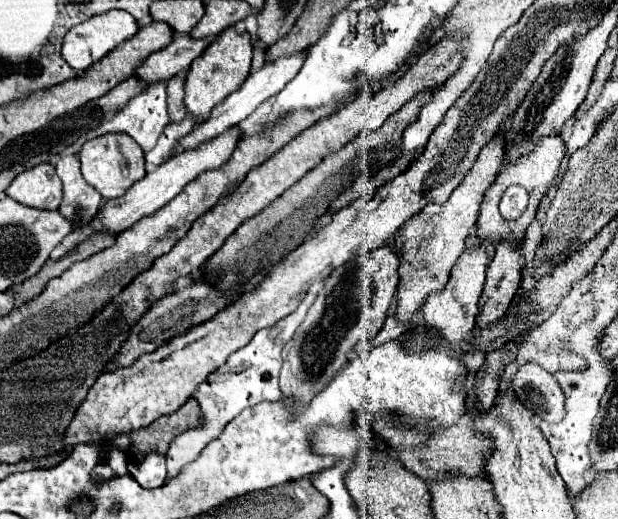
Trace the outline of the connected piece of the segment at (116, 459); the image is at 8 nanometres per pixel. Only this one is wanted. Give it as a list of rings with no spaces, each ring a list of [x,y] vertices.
[[[111,448],[111,450],[107,452],[107,464],[109,464],[111,470],[115,472],[115,476],[129,474],[129,472],[127,472],[127,464],[125,464],[125,456],[123,456],[119,450],[115,450],[115,448]]]

